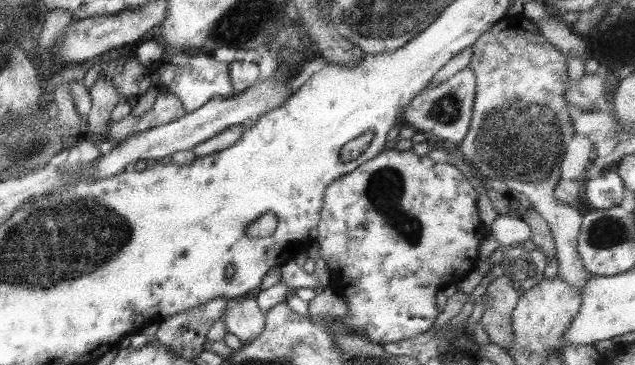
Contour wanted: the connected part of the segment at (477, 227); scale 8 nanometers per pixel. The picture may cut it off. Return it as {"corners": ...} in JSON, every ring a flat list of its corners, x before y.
{"corners":[[382,149,378,155,371,157,368,161,358,165,336,178,326,186,323,202,319,211,319,222,314,243,318,244,319,256,328,266,331,273,331,286,339,291,346,302,346,313,336,322,339,328,347,331,362,331,368,337,370,343,382,346,385,343,396,343,405,339,412,339,419,333,430,329,438,314,434,299,436,293,441,289,455,285,464,279,466,273,472,271,479,261,478,247,484,237,486,227,477,216,476,200,479,194,470,185,470,181,464,178,454,164,434,162,427,155,417,156,411,149,399,151,395,149]]}

